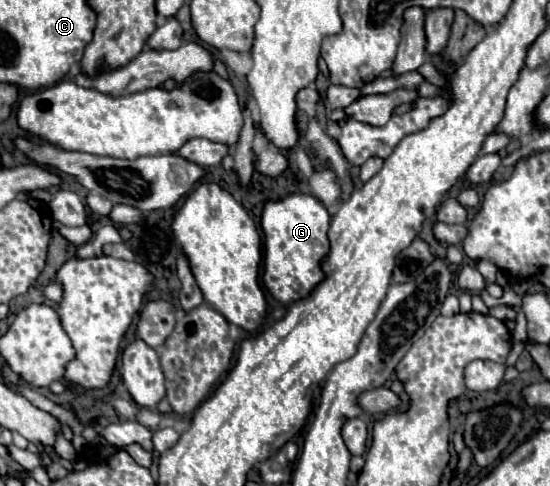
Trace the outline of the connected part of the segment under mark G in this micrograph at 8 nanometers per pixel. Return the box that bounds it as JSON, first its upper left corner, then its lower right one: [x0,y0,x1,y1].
[261,193,329,305]

